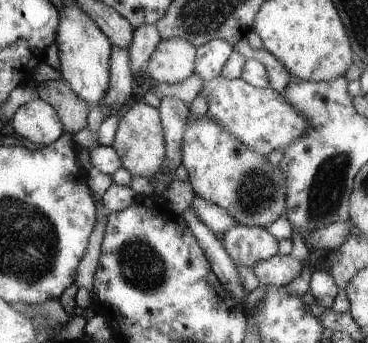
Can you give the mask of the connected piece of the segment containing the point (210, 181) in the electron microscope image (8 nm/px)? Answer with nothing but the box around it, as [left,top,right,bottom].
[181,114,287,228]

